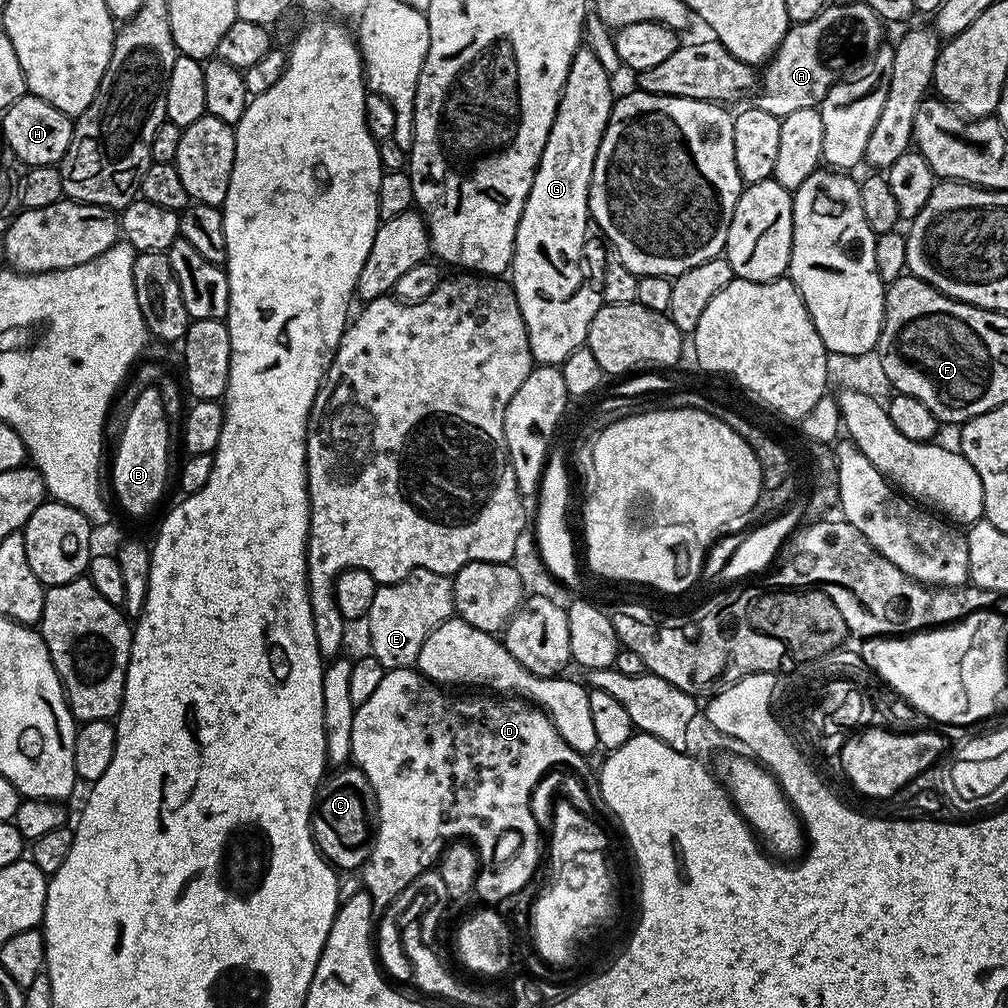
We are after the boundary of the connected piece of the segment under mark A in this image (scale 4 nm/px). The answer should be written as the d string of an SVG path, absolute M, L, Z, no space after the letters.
M863 2L829 3L814 18L810 18L810 22L792 24L763 69L765 72L762 72L762 91L758 96L758 106L766 110L766 114L781 118L792 114L794 110L817 107L847 73L844 71L859 48L865 58L875 56L886 40L883 27L885 25L880 16L874 14L874 10L870 10L870 6Z

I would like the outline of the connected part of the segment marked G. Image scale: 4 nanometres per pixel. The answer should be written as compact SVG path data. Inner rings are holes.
M582 46L572 59L558 110L554 114L554 126L550 126L550 138L546 138L522 218L516 227L510 283L526 322L533 361L540 366L563 366L574 350L585 347L590 322L594 322L594 314L598 314L602 303L601 289L597 285L596 288L592 284L584 285L584 239L588 236L588 224L590 228L588 191L594 158L598 154L598 146L604 137L614 103L614 90L610 81L611 74L600 64L594 52Z

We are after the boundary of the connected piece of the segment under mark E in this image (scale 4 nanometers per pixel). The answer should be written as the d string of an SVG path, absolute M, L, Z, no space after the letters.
M419 567L397 583L379 585L366 617L371 655L378 658L385 670L413 667L422 642L454 611L451 577L432 570Z

